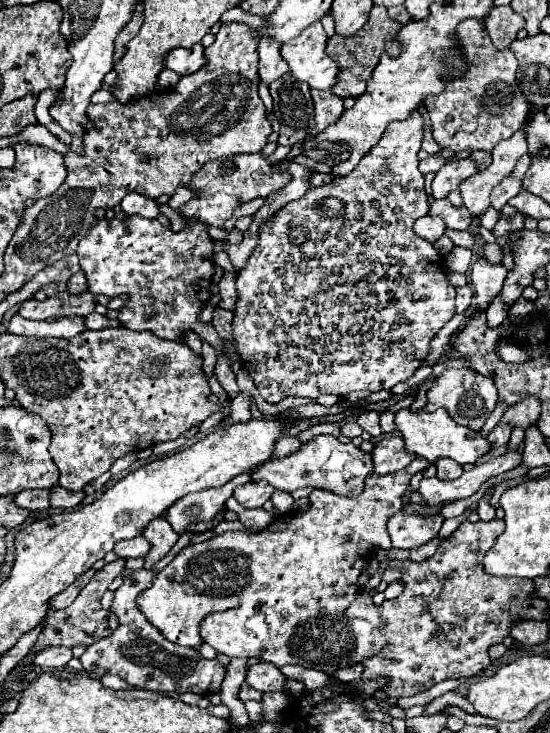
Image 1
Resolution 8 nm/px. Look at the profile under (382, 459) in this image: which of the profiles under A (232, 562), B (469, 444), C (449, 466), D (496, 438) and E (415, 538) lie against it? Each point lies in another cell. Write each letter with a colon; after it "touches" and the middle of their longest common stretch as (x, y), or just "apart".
A: touches (395, 471)
B: touches (405, 447)
C: apart
D: apart
E: apart

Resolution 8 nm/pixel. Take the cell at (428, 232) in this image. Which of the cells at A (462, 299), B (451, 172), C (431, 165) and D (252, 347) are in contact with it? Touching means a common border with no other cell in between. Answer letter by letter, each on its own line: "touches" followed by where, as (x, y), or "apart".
A: apart
B: apart
C: apart
D: touches (419, 235)

